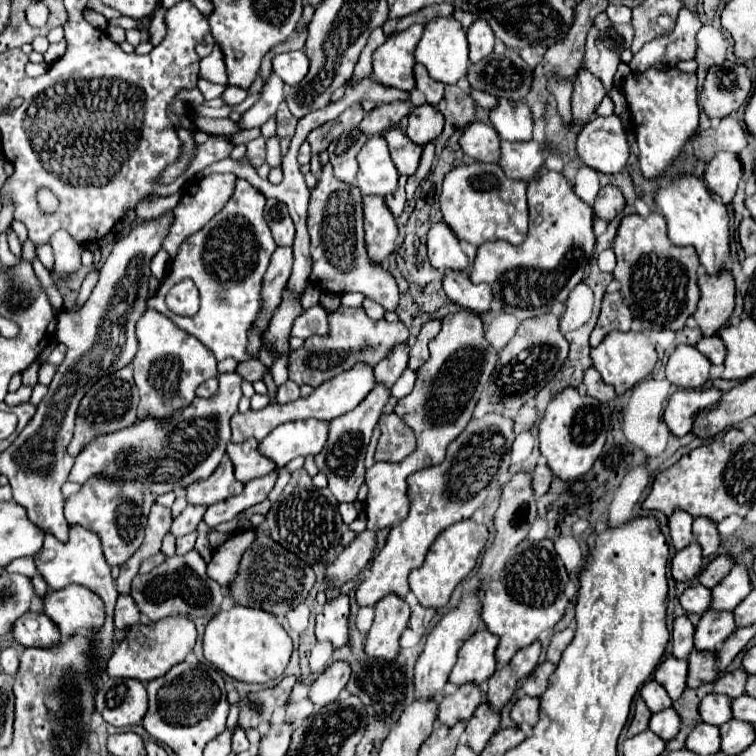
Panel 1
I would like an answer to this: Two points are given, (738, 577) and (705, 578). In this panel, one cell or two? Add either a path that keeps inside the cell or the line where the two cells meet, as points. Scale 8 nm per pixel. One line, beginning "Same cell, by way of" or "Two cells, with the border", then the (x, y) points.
Two cells, with the border (712, 590), (720, 581), (723, 581), (728, 576), (728, 573), (730, 573), (735, 564)

